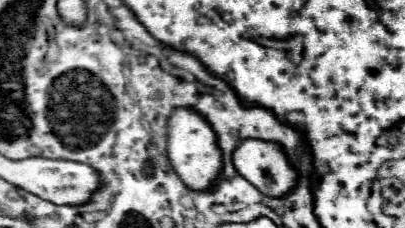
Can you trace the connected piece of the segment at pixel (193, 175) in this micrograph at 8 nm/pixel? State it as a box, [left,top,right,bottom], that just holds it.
[167,108,223,190]

